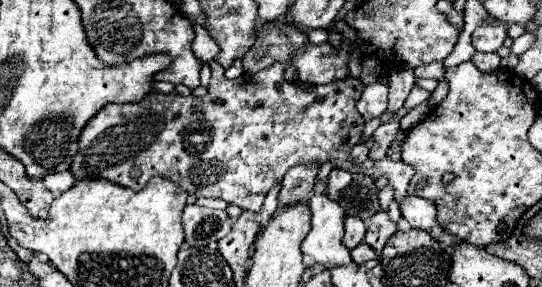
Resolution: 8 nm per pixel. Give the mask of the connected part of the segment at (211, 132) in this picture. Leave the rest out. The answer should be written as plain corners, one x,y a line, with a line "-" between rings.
208,62
212,68
212,80
208,84
208,94
204,98
196,96
180,96
150,92
140,102
130,104
112,104
102,108
98,116
82,128
82,136
78,136
78,152
72,158
70,172
76,180
110,180
118,186
142,190
152,176
162,176
174,184
178,184
184,192
204,196
204,198
222,198
228,204
236,204
242,210
260,212
262,202
272,186
276,186
284,174
298,164
312,162
332,162
336,168
362,172
372,176
372,180
386,178
388,186
394,190
394,198
398,204
406,198
406,188
414,170
408,164
384,158
382,162
367,159
362,166
348,164
350,150
360,142
362,134
362,114
356,110
364,84
360,78
348,76
346,80
334,80
324,86
316,86
310,92
302,92
297,83
284,80
285,68
280,63
260,70
254,74
242,74
234,80
224,76
220,64

